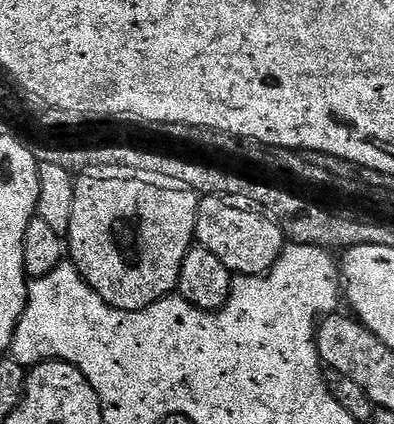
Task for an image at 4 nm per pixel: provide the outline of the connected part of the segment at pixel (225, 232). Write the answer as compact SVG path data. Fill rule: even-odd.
M201 196L195 222L196 243L211 250L211 254L237 276L263 276L275 266L285 248L285 231L272 215L252 207L236 208L233 204L236 203L219 196Z

